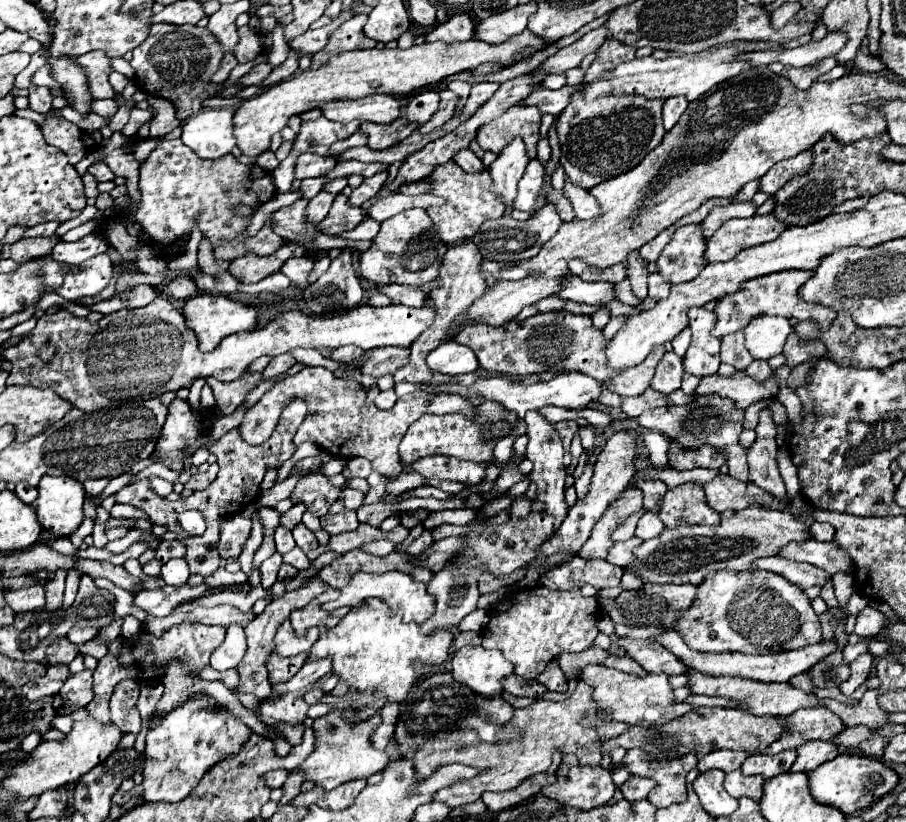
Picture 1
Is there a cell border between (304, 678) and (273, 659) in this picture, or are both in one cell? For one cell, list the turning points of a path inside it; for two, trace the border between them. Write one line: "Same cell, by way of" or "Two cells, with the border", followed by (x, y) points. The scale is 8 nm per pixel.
Two cells, with the border (272, 685), (286, 683), (308, 661)

